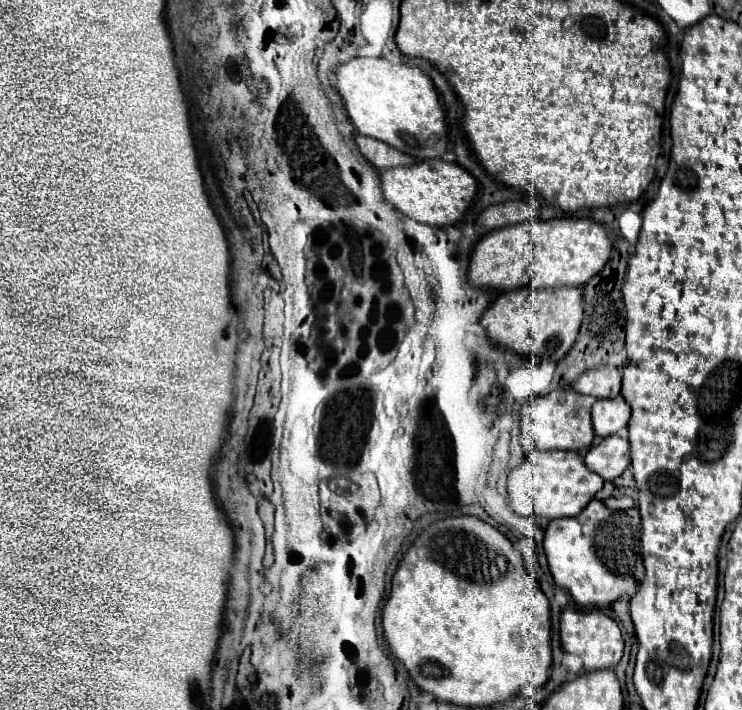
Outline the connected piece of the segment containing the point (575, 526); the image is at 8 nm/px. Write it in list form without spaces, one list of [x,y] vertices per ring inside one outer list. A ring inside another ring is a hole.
[[[591,501],[579,517],[563,517],[563,521],[549,521],[545,529],[545,553],[549,561],[549,569],[553,575],[553,581],[567,589],[573,599],[583,607],[609,607],[613,601],[617,601],[627,589],[637,587],[637,579],[643,575],[643,561],[641,561],[641,539],[639,539],[641,519],[639,511],[631,509],[631,517],[625,511],[609,511],[601,501]]]

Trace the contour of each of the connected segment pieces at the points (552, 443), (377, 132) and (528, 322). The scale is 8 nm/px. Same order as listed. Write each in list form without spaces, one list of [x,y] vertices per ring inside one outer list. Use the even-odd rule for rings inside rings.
[[[555,389],[547,395],[533,397],[521,409],[521,437],[531,441],[535,449],[553,451],[553,449],[567,449],[567,451],[581,451],[591,447],[595,439],[595,431],[591,425],[591,407],[595,399],[583,397],[575,391]]]
[[[355,57],[335,69],[337,91],[343,97],[357,133],[385,141],[417,159],[437,159],[447,147],[447,121],[439,93],[425,71],[387,59]]]
[[[559,287],[559,289],[517,289],[505,291],[495,303],[483,313],[481,325],[497,345],[515,349],[517,353],[529,353],[541,359],[559,361],[567,355],[579,325],[583,321],[583,289],[581,287]]]

